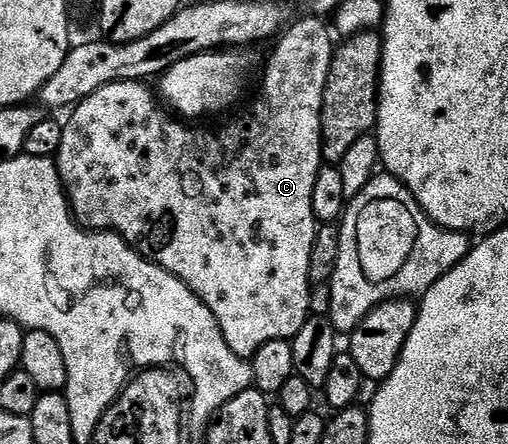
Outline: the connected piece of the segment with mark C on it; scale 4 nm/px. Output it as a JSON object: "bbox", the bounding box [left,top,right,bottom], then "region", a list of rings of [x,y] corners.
{"bbox":[57,17,337,360],"region":[[[314,17],[303,18],[300,22],[292,21],[286,27],[282,37],[274,43],[275,51],[272,52],[267,71],[263,74],[263,87],[259,90],[259,99],[252,104],[251,114],[245,115],[244,118],[239,118],[228,126],[219,126],[216,130],[194,130],[191,127],[194,125],[180,120],[170,109],[165,108],[164,103],[157,97],[156,91],[154,94],[150,90],[150,85],[141,82],[114,82],[93,92],[93,96],[89,96],[70,111],[71,123],[69,121],[66,123],[63,143],[57,155],[57,165],[63,177],[63,186],[76,219],[84,227],[119,234],[132,244],[143,242],[142,253],[158,266],[164,266],[173,276],[181,279],[214,312],[216,320],[219,321],[219,327],[227,335],[229,348],[233,348],[237,356],[248,360],[254,359],[258,350],[271,341],[294,340],[311,314],[313,289],[311,261],[314,256],[315,240],[321,227],[313,208],[313,188],[317,184],[320,170],[325,165],[323,97],[329,80],[331,61],[337,49],[337,42],[331,39],[330,28],[323,23],[326,21],[322,17]]]}

